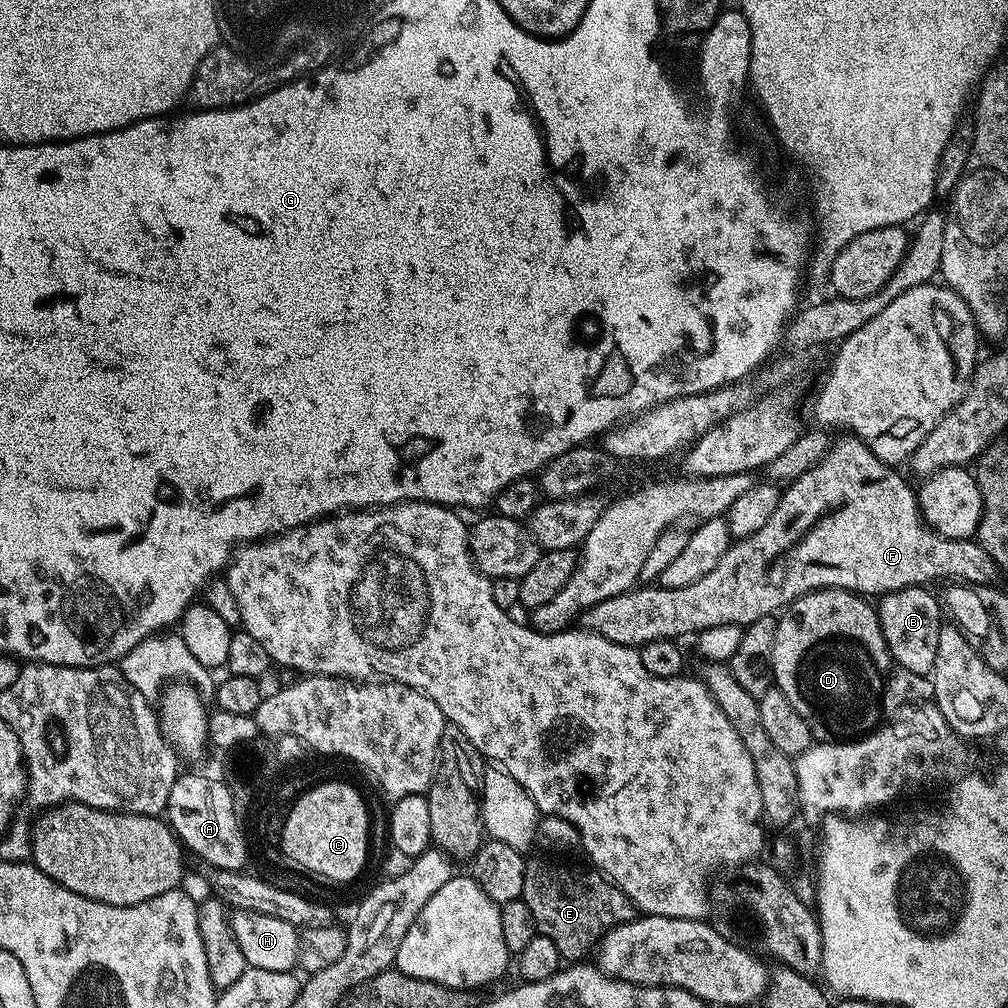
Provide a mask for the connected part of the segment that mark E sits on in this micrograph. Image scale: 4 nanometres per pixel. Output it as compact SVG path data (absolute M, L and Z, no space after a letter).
M540 856L524 862L524 895L526 906L530 906L530 914L534 914L536 931L541 936L550 938L554 946L558 946L561 961L580 962L588 951L595 949L604 938L604 933L615 928L617 924L625 924L633 919L634 905L620 888L605 878L595 867L579 868L576 864L559 864L556 860L547 860Z

